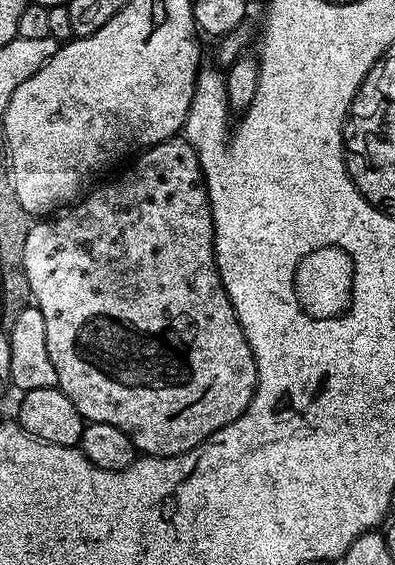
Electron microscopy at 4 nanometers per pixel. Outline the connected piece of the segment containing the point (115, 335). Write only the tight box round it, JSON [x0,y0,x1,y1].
[22,136,256,458]

